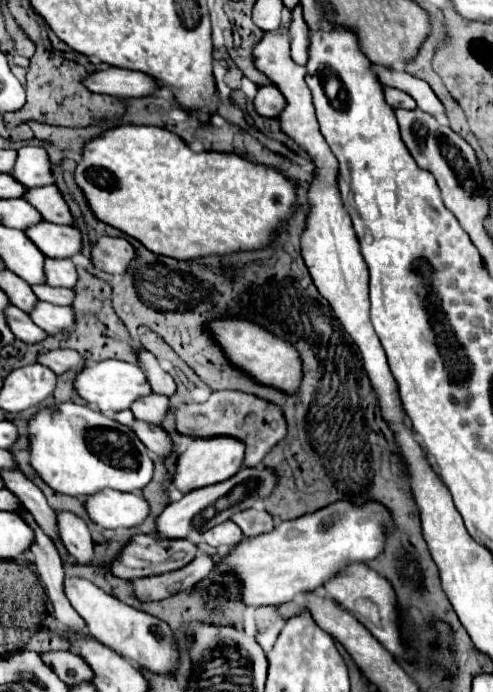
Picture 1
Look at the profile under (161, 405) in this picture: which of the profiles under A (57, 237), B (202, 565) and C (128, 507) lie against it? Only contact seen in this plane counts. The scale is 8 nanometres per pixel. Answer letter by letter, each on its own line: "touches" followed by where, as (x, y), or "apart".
A: apart
B: apart
C: apart

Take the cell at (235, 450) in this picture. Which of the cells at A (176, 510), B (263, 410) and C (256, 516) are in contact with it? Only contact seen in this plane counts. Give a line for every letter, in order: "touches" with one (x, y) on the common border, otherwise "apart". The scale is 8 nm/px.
A: touches (219, 483)
B: touches (234, 439)
C: apart

